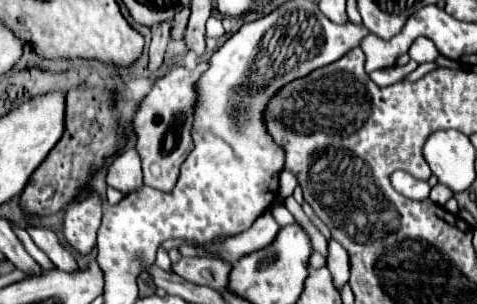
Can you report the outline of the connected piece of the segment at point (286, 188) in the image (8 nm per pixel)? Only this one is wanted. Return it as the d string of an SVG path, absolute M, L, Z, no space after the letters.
M281 171L281 175L279 175L279 195L289 197L295 187L297 187L297 179L291 179L289 171Z

